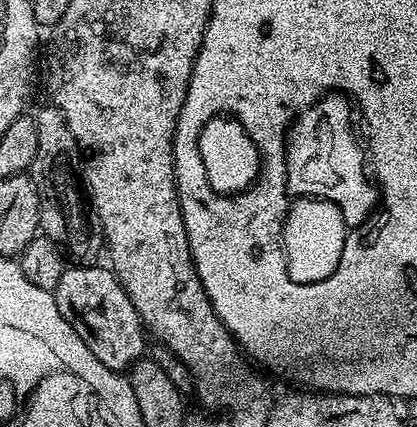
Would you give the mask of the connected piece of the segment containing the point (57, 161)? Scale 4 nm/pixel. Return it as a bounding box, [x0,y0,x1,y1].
[30,103,105,263]

